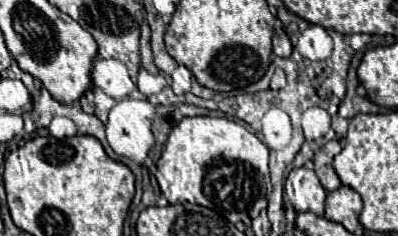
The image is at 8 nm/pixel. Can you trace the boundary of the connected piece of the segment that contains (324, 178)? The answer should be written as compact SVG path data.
M332 139L332 141L328 141L328 143L314 155L316 175L318 175L320 183L324 185L324 189L328 189L328 191L334 191L334 189L338 189L338 187L342 185L340 179L338 179L338 175L336 175L336 171L334 171L334 167L332 167L332 159L334 159L334 155L340 153L340 151L342 151L340 143L338 143L336 139Z

